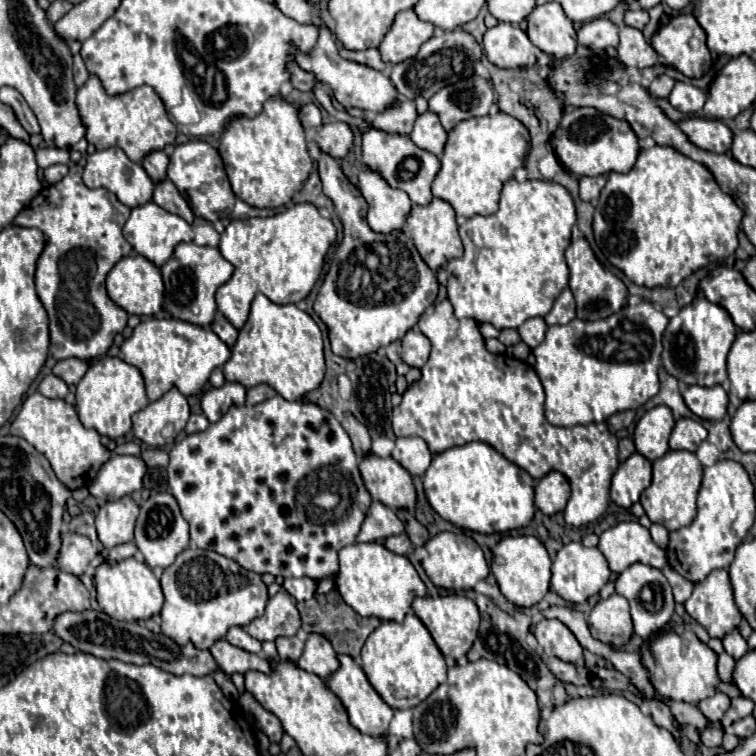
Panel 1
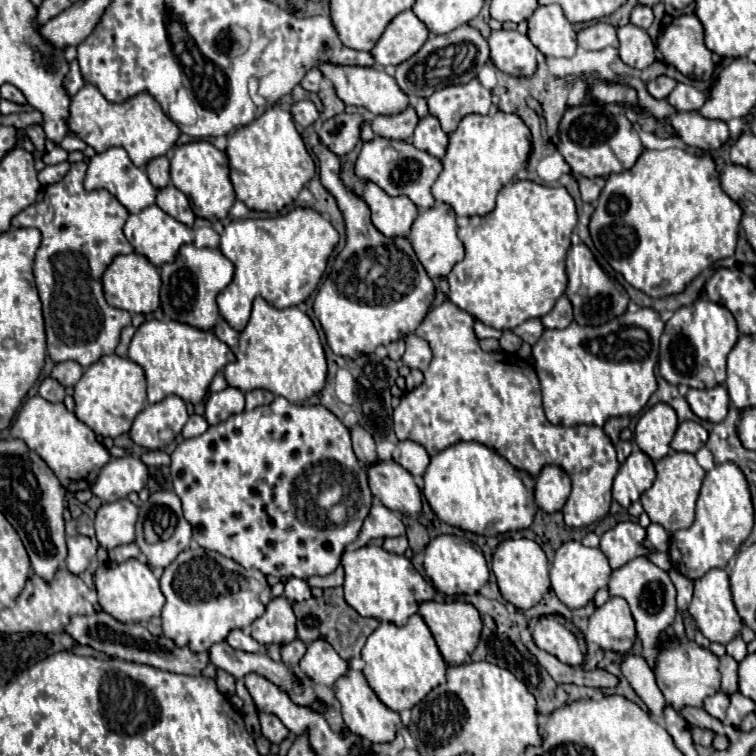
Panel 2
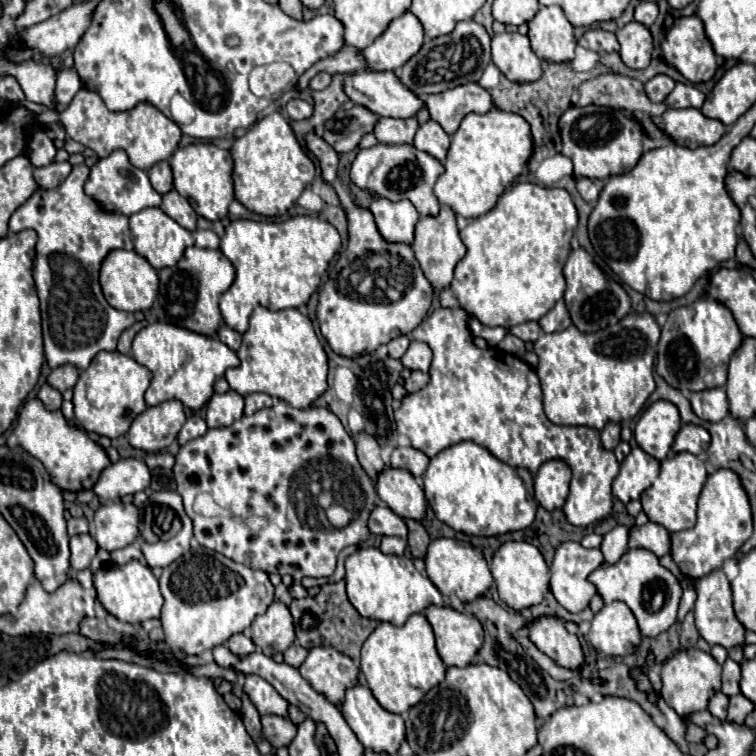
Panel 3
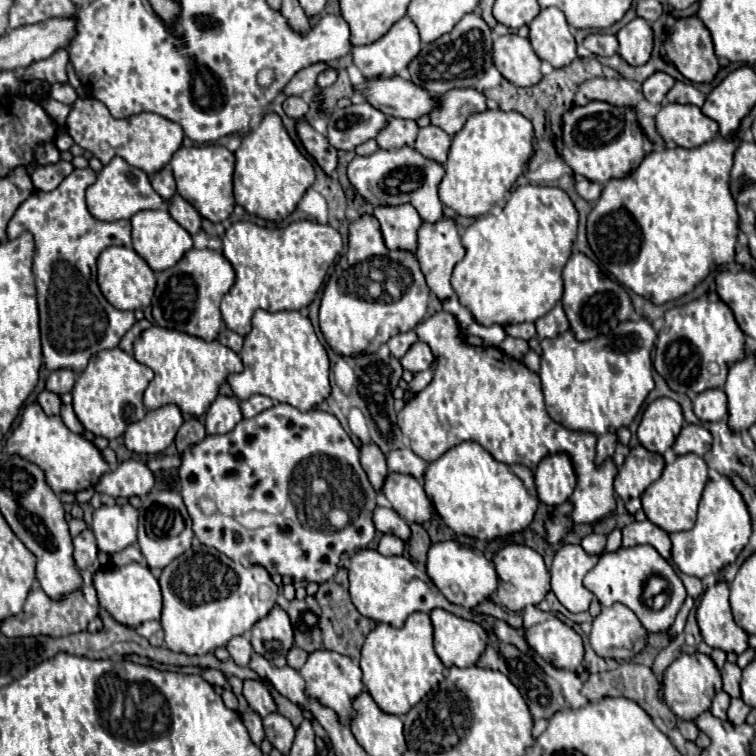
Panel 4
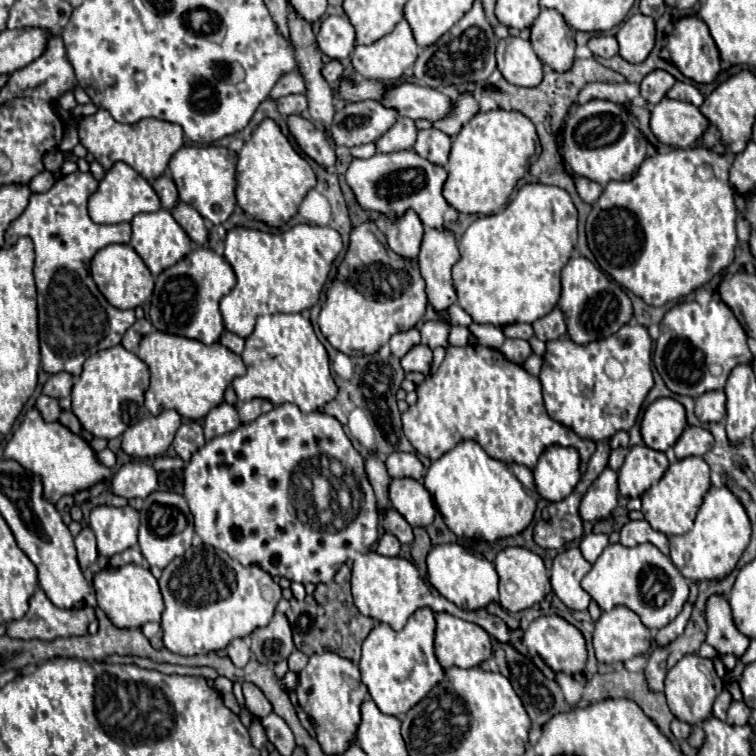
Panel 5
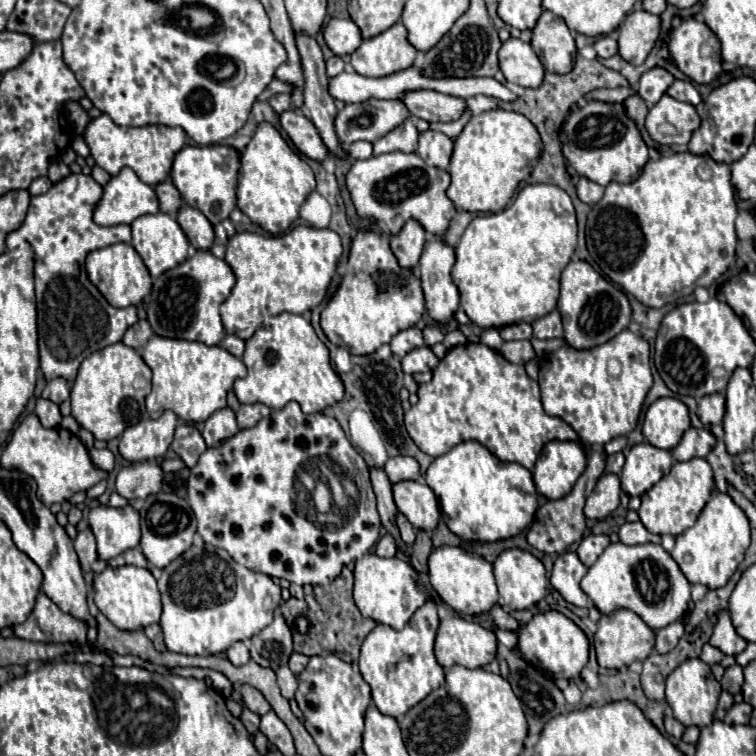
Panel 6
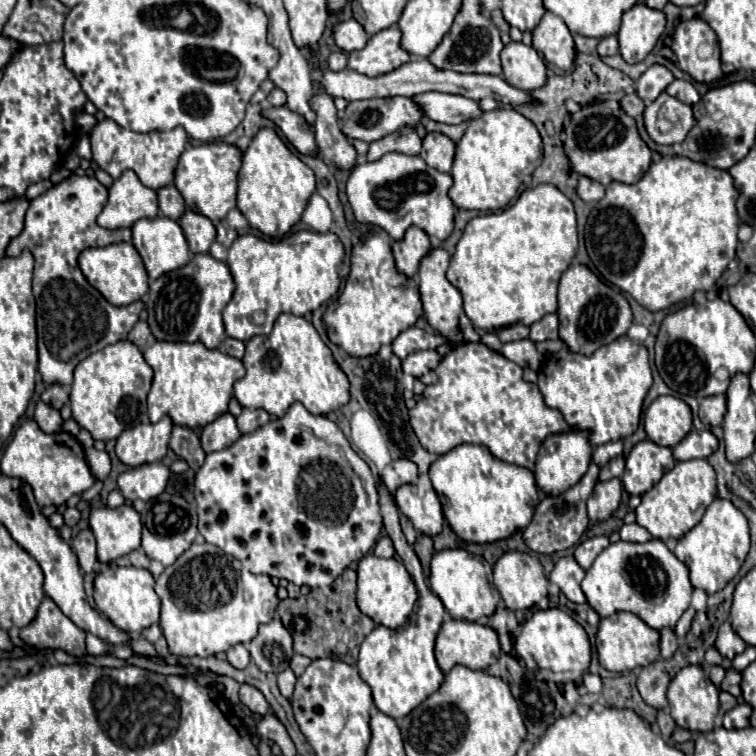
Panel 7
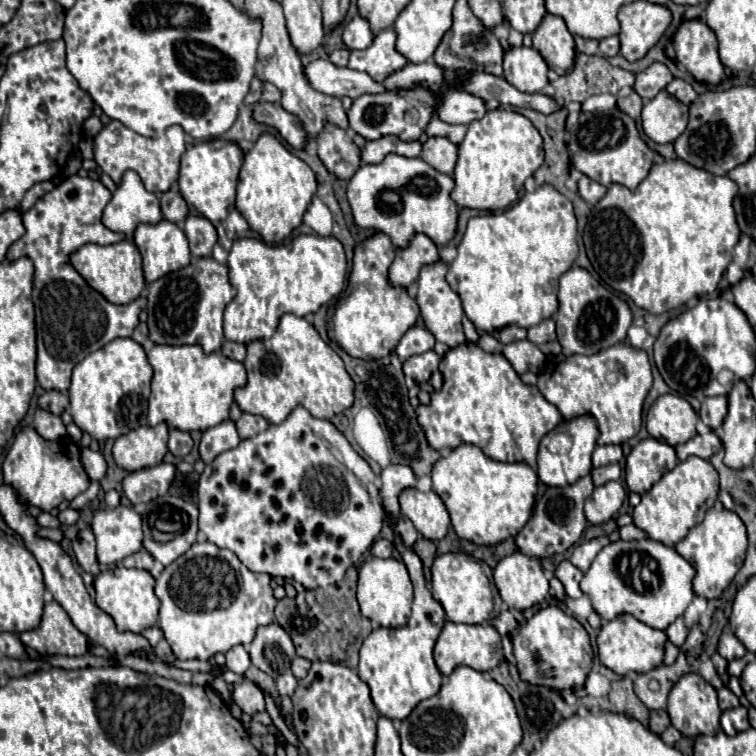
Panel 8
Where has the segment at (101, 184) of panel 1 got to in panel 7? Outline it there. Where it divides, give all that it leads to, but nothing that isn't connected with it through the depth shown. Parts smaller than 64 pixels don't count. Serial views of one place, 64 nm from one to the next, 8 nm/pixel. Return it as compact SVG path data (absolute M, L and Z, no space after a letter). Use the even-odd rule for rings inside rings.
M124 170L108 188L108 202L104 204L98 224L102 228L130 228L140 218L158 216L156 192L144 186L132 170Z

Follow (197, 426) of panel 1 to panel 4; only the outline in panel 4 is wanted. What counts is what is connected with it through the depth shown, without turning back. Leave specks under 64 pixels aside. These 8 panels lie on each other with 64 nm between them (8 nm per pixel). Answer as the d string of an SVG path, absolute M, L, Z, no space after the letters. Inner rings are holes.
M196 416L188 418L182 424L182 428L178 430L178 434L176 434L176 448L178 448L178 452L184 452L184 448L200 442L204 436L206 436L206 428L200 422L200 418L196 418Z

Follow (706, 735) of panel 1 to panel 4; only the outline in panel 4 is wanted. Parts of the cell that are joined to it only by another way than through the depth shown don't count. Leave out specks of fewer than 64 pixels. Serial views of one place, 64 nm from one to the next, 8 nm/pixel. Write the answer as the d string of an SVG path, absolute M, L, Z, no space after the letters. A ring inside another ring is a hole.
M680 720L678 722L678 730L680 730L680 734L686 738L686 740L696 740L698 738L698 734L700 734L700 730L698 730L698 726L694 724L694 722L690 722L690 720Z

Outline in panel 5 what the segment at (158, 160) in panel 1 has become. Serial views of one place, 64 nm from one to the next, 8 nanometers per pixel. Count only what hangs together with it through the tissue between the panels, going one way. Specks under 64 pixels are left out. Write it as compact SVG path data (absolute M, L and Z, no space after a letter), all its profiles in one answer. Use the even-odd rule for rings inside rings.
M162 174L162 176L154 178L152 188L160 196L160 202L162 202L164 208L174 208L174 204L178 202L178 190L176 190L174 180L168 174Z

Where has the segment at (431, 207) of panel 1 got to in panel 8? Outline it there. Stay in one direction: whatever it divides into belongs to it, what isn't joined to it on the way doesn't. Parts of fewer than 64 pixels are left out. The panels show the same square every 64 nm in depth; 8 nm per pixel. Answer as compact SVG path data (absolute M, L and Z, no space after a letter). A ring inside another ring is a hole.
M442 258L436 260L434 264L426 264L420 270L416 302L420 304L420 314L424 318L426 328L436 336L438 342L444 342L444 344L448 344L452 348L452 346L460 346L460 344L466 342L464 332L462 332L464 310L462 310L462 304L460 304L460 296L448 286L448 282L444 278L446 270L448 270L448 266L446 266L446 262Z

